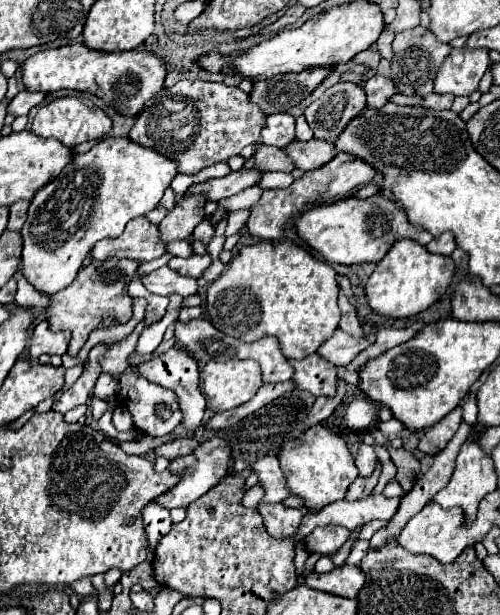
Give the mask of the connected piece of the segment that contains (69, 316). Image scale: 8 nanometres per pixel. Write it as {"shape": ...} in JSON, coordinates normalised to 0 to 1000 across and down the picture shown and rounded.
{"shape":[[[216,418],[212,424],[176,424],[168,434],[160,434],[156,450],[120,476],[100,480],[100,496],[92,506],[92,522],[100,525],[104,538],[144,538],[148,564],[136,567],[144,580],[160,571],[160,564],[172,558],[180,538],[196,522],[212,515],[244,515],[244,522],[256,522],[264,515],[264,483],[256,480],[256,460],[272,447],[276,424],[264,421],[236,421]]]}

